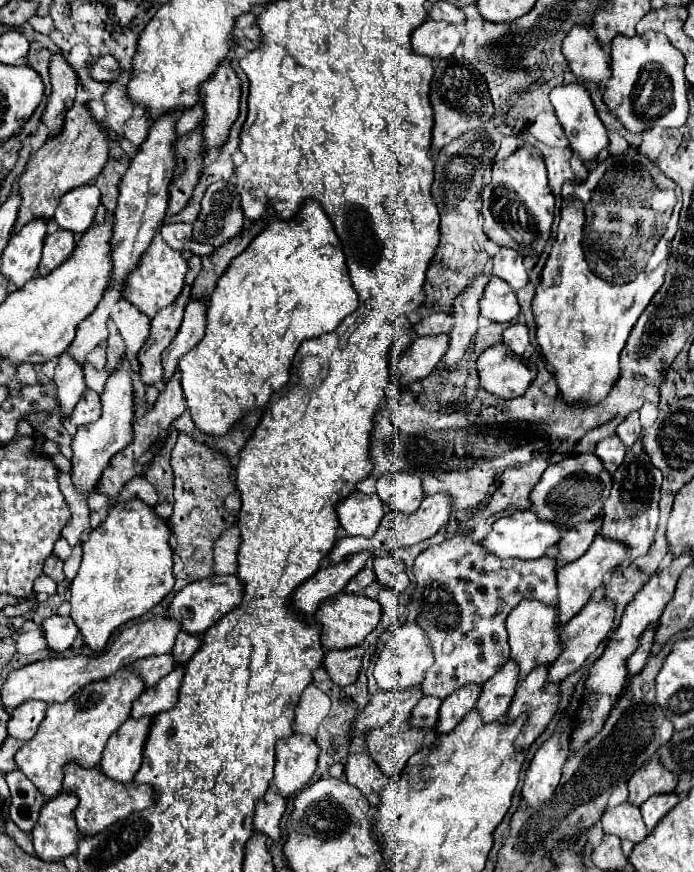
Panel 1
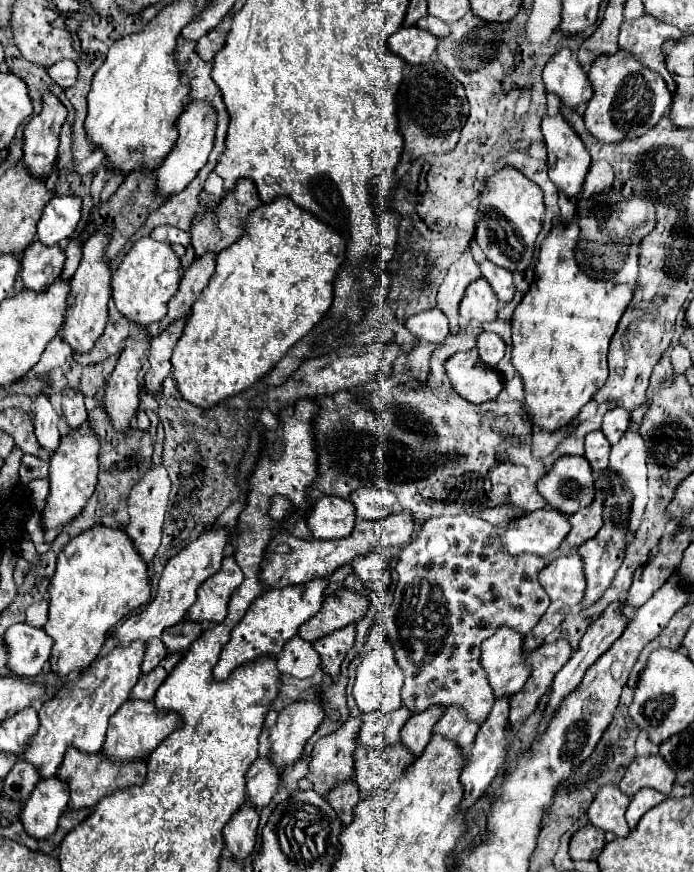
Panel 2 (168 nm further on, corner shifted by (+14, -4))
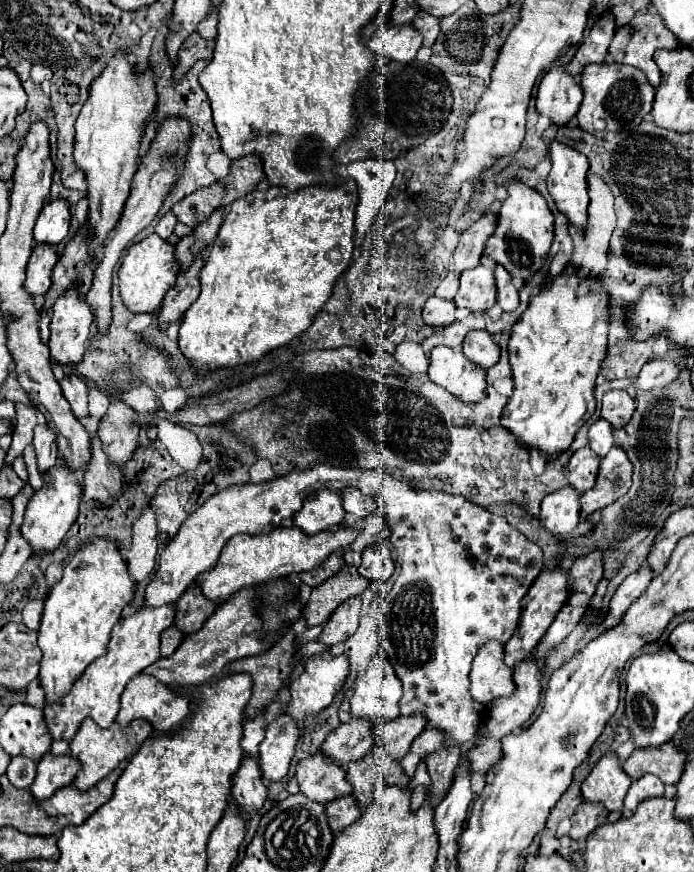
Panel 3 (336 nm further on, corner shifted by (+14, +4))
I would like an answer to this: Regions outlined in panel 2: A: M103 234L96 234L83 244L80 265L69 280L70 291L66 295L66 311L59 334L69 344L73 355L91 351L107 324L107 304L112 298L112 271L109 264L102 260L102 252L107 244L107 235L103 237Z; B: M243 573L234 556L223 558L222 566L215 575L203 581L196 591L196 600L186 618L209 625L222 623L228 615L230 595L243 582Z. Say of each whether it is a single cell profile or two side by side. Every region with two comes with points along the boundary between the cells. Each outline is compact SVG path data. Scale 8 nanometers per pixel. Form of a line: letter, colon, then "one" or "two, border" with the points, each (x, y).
A: one
B: one

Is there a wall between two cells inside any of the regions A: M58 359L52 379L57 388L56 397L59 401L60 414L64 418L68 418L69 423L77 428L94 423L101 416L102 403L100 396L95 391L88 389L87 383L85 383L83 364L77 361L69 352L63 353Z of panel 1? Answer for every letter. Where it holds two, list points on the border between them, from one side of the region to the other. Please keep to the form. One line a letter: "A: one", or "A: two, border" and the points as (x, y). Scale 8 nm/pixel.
A: two, border (88, 389), (74, 404), (68, 418)

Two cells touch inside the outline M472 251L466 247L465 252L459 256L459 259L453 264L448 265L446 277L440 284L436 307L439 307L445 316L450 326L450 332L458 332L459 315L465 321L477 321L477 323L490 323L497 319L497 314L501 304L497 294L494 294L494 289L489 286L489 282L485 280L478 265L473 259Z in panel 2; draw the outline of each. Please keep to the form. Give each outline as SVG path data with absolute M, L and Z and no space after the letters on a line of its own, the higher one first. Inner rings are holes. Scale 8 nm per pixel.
M469 246L466 247L459 259L448 265L447 275L438 290L436 307L439 307L447 316L451 333L459 330L459 303L462 295L465 294L466 287L482 277L480 264L473 260L471 253Z
M482 276L466 287L459 303L459 315L465 321L487 324L497 319L499 307L501 304L497 294L494 294L494 289Z

